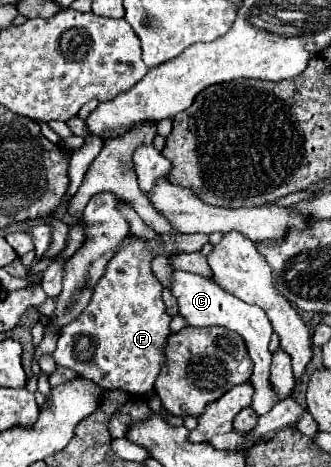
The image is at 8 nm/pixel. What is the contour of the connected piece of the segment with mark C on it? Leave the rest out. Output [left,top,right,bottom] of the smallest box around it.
[172,271,278,415]

